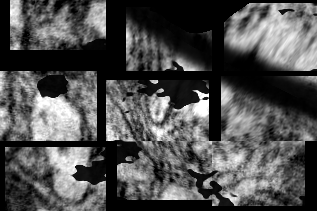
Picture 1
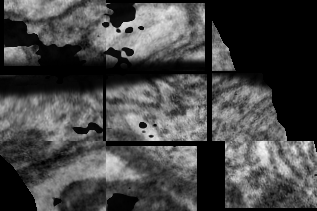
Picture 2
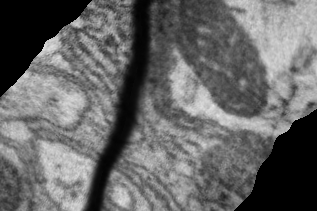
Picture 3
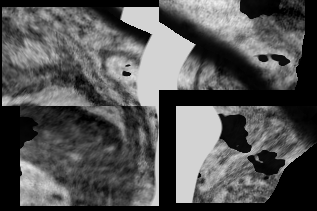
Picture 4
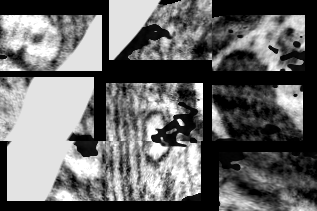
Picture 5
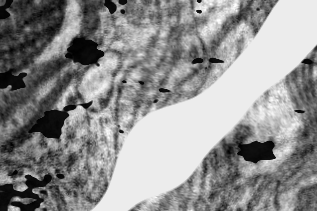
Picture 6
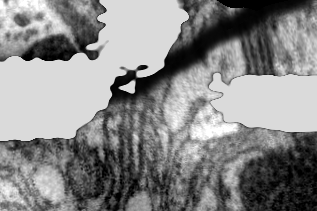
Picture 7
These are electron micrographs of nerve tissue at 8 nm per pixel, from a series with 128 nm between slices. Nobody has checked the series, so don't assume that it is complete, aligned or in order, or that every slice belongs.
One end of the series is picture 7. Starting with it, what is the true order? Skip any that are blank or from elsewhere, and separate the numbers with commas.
7, 6, 5, 4, 3, 2, 1

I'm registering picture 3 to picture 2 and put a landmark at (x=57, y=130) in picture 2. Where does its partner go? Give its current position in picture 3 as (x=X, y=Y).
(x=182, y=152)

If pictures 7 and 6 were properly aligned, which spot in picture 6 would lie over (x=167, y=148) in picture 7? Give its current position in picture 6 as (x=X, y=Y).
(x=220, y=196)

